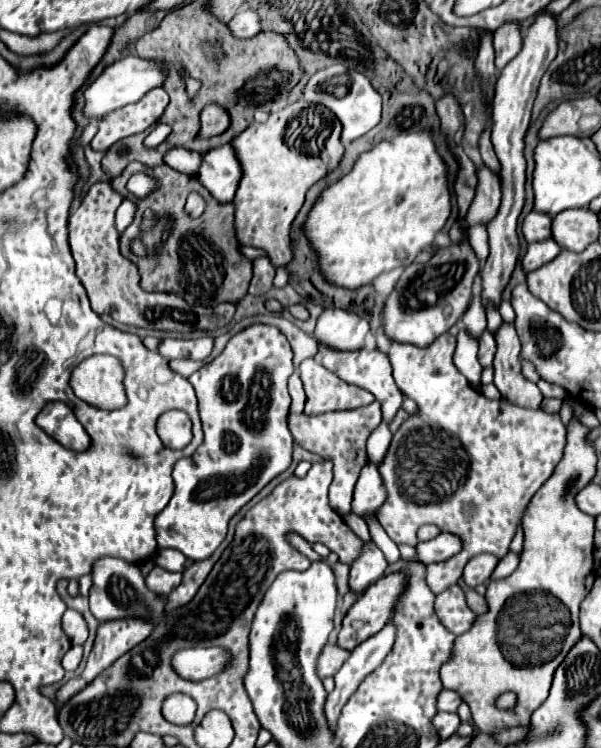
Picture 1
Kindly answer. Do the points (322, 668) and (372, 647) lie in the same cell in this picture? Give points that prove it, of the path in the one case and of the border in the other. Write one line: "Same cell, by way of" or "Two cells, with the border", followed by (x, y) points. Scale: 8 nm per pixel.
Two cells, with the border (334, 677), (335, 674), (337, 674), (337, 672), (339, 672), (339, 670), (341, 669), (341, 666), (343, 666), (343, 664), (349, 659), (351, 651)

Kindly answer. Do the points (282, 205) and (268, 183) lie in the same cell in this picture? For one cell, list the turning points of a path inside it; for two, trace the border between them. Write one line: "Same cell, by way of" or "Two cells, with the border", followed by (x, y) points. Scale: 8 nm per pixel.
Same cell, by way of (271, 194)

